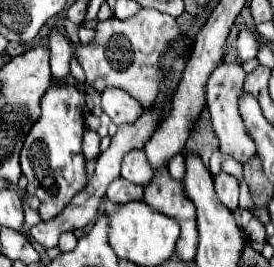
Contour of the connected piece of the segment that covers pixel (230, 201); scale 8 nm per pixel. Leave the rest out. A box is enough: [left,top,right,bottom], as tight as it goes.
[215,172,239,210]

